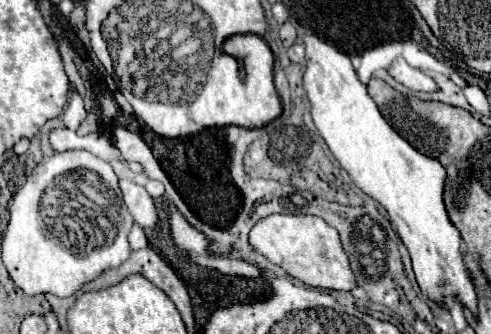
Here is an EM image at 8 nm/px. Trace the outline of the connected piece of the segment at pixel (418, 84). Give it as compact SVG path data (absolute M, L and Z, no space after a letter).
M402 58L394 60L394 64L390 66L390 74L392 74L398 82L402 82L404 86L408 86L408 88L412 88L412 90L424 90L424 92L436 90L436 84L434 84L434 80L432 80L430 76L426 76L424 72L408 66Z

